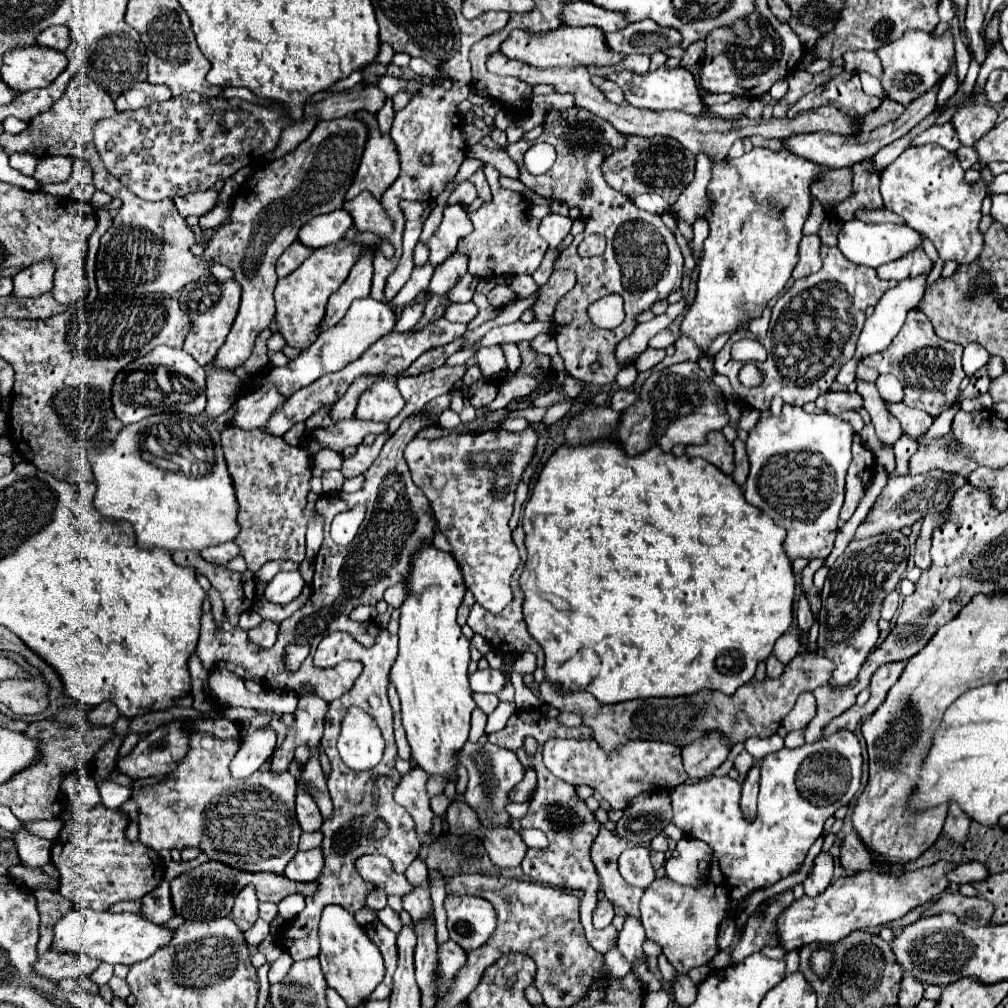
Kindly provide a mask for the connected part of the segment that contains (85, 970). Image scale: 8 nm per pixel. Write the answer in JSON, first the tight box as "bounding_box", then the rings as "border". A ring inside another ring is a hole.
{"bounding_box":[33,952,101,982],"border":[[[45,952],[33,964],[33,972],[51,980],[59,982],[63,978],[77,978],[91,974],[101,962],[91,962],[91,958],[63,958],[63,954]]]}

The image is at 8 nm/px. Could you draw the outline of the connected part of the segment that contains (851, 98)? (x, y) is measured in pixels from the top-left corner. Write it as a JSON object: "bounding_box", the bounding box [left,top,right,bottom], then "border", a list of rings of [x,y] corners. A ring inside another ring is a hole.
{"bounding_box":[787,72,881,118],"border":[[[841,72],[835,78],[831,78],[829,82],[825,82],[821,88],[799,98],[795,102],[795,106],[789,108],[787,116],[793,118],[795,114],[799,114],[803,110],[817,108],[823,104],[833,104],[835,108],[839,108],[843,112],[851,112],[851,116],[863,116],[863,114],[875,110],[881,104],[881,98],[867,96],[861,90],[861,80],[857,74]]]}

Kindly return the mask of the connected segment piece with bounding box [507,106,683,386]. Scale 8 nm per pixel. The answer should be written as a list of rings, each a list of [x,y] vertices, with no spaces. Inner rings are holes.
[[[569,108],[565,112],[549,112],[545,118],[545,130],[537,138],[539,142],[547,142],[557,148],[557,162],[547,174],[533,176],[525,170],[523,154],[531,146],[531,142],[519,140],[515,144],[507,146],[509,156],[519,164],[521,170],[521,182],[535,190],[537,194],[565,202],[569,206],[579,206],[581,216],[587,222],[587,228],[583,234],[575,236],[573,244],[563,252],[563,256],[557,260],[555,268],[571,268],[577,274],[575,288],[561,298],[555,310],[555,340],[559,346],[559,354],[565,360],[565,372],[589,382],[589,384],[615,384],[615,376],[625,366],[619,366],[615,362],[615,346],[631,334],[635,328],[635,316],[643,310],[649,310],[657,300],[667,298],[673,290],[681,286],[681,274],[683,274],[683,254],[675,240],[675,234],[671,234],[659,216],[649,214],[645,210],[639,210],[631,200],[611,186],[601,176],[601,162],[607,154],[623,146],[625,134],[619,134],[609,122],[603,122],[595,118],[595,114],[587,114],[587,110]],[[581,194],[587,194],[581,198]],[[589,234],[603,234],[605,236],[605,252],[601,256],[583,258],[577,254],[577,246],[583,242]],[[619,294],[625,300],[625,320],[621,326],[613,330],[597,328],[589,316],[587,308],[597,302],[603,296]],[[599,360],[601,366],[597,372],[591,372],[591,364]]]

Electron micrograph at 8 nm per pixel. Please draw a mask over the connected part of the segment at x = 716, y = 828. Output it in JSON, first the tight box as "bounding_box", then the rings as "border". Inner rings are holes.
{"bounding_box":[639,730,863,974],"border":[[[839,730],[823,740],[825,742],[821,742],[821,746],[815,742],[795,750],[783,748],[765,756],[757,818],[753,822],[743,818],[739,808],[741,784],[729,776],[685,782],[671,792],[675,810],[673,824],[689,838],[697,838],[711,848],[711,872],[703,886],[691,888],[667,878],[657,878],[639,902],[647,938],[655,940],[663,948],[669,964],[679,974],[687,974],[691,968],[713,960],[717,954],[717,932],[721,920],[735,918],[739,904],[753,890],[769,888],[777,880],[793,874],[803,864],[811,844],[821,836],[823,822],[833,816],[837,808],[847,806],[857,794],[863,762],[857,736],[849,730]],[[837,740],[841,744],[839,752],[827,746],[837,744]]]}

